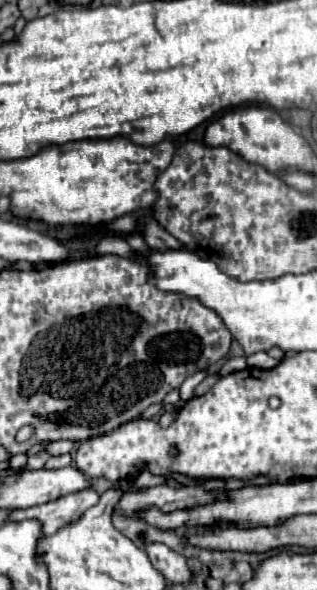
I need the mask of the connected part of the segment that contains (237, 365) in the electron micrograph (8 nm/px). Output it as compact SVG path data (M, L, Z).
M236 357L227 360L219 371L220 376L226 376L230 373L241 371L247 367L246 357Z

